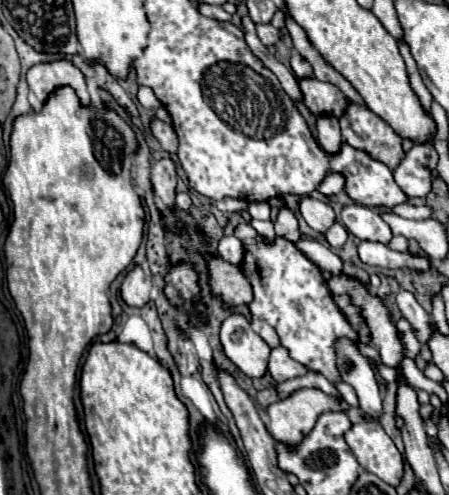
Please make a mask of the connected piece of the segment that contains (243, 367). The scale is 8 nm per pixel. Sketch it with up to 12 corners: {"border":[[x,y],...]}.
{"border":[[244,316],[222,322],[226,356],[248,378],[266,374],[270,348]]}

